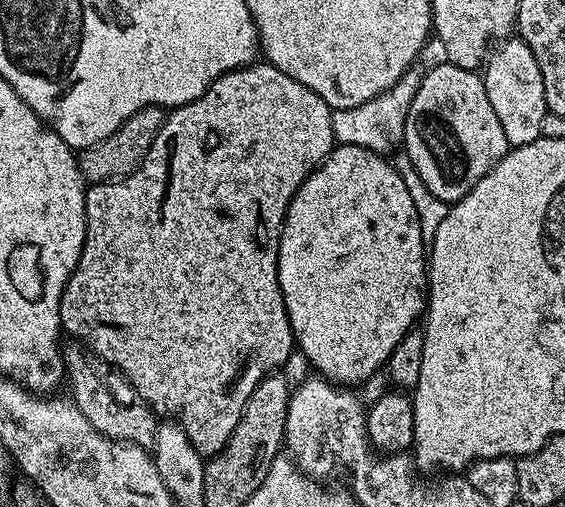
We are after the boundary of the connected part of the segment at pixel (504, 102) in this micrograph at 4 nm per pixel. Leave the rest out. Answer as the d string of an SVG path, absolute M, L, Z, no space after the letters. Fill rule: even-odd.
M511 36L497 43L484 63L482 83L488 92L492 112L496 112L500 119L500 128L504 128L504 136L511 148L532 144L532 140L542 137L544 116L548 113L544 96L544 76L526 41Z

